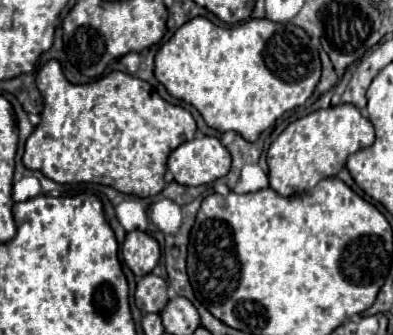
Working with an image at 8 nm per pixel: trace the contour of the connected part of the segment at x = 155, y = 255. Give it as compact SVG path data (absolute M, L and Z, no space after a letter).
M133 230L125 236L123 248L121 248L125 264L131 268L135 278L147 276L159 262L161 250L155 238L141 230Z

